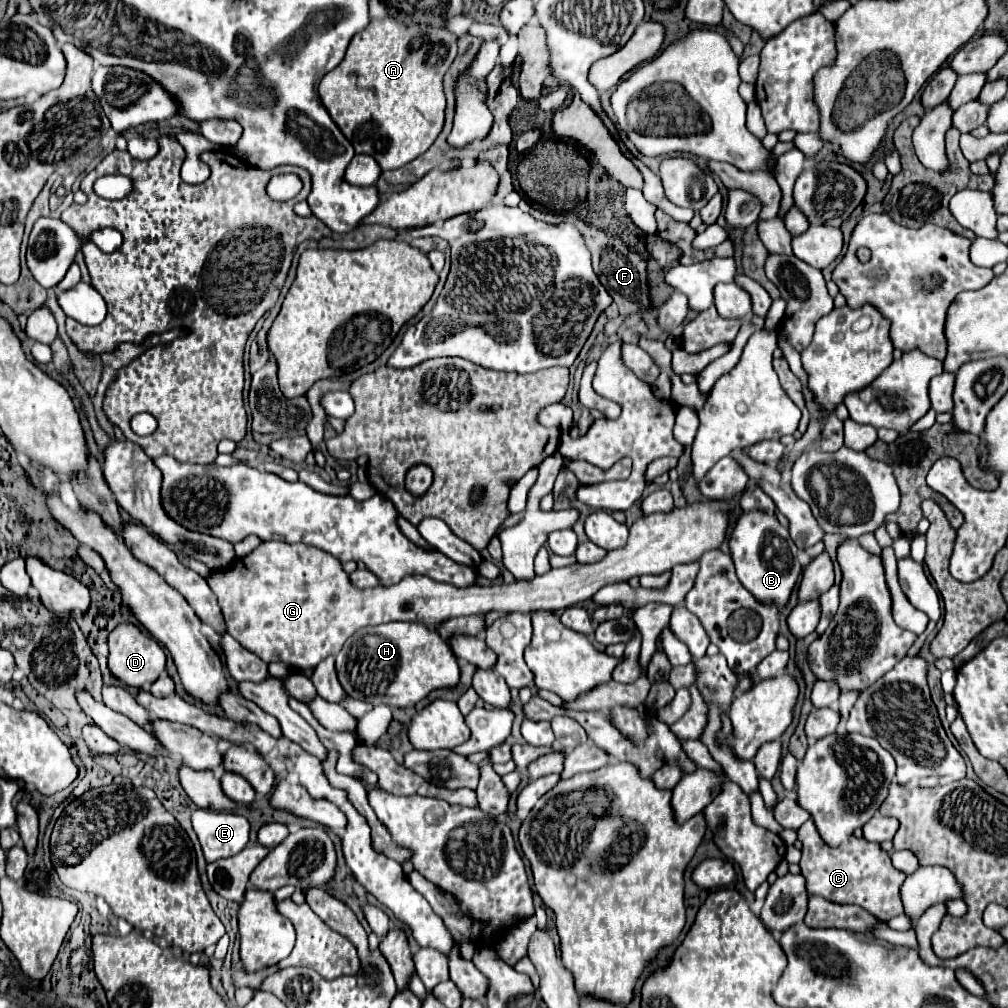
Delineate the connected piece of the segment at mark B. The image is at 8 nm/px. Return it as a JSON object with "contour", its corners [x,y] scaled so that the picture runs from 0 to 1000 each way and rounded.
{"contour":[[[735,509],[729,517],[729,525],[723,533],[725,551],[729,557],[731,572],[737,576],[737,582],[747,588],[747,592],[755,598],[767,598],[773,608],[781,602],[785,586],[795,574],[797,563],[793,557],[795,547],[785,537],[785,531],[771,517],[767,509]]]}

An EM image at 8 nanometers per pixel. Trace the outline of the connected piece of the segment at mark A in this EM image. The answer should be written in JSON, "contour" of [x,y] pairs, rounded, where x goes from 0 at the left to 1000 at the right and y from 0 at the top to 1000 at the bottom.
{"contour":[[[386,15],[380,19],[368,19],[368,23],[348,39],[340,61],[318,78],[316,96],[338,132],[350,142],[352,152],[370,154],[380,170],[396,168],[420,154],[438,132],[443,104],[439,74],[451,57],[453,35],[443,27],[404,25]]]}

